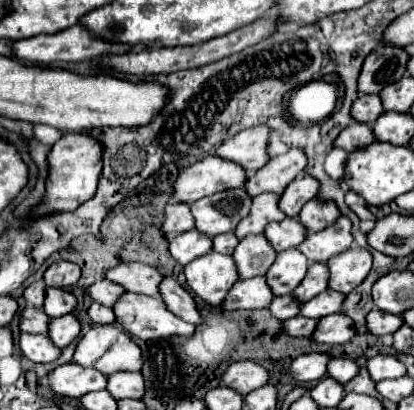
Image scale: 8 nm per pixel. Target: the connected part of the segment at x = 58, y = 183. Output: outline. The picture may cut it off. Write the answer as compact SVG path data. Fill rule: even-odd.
M64 133L48 153L48 179L44 199L34 207L34 211L28 217L40 219L52 213L78 209L78 205L94 197L100 173L102 173L102 147L88 133Z

